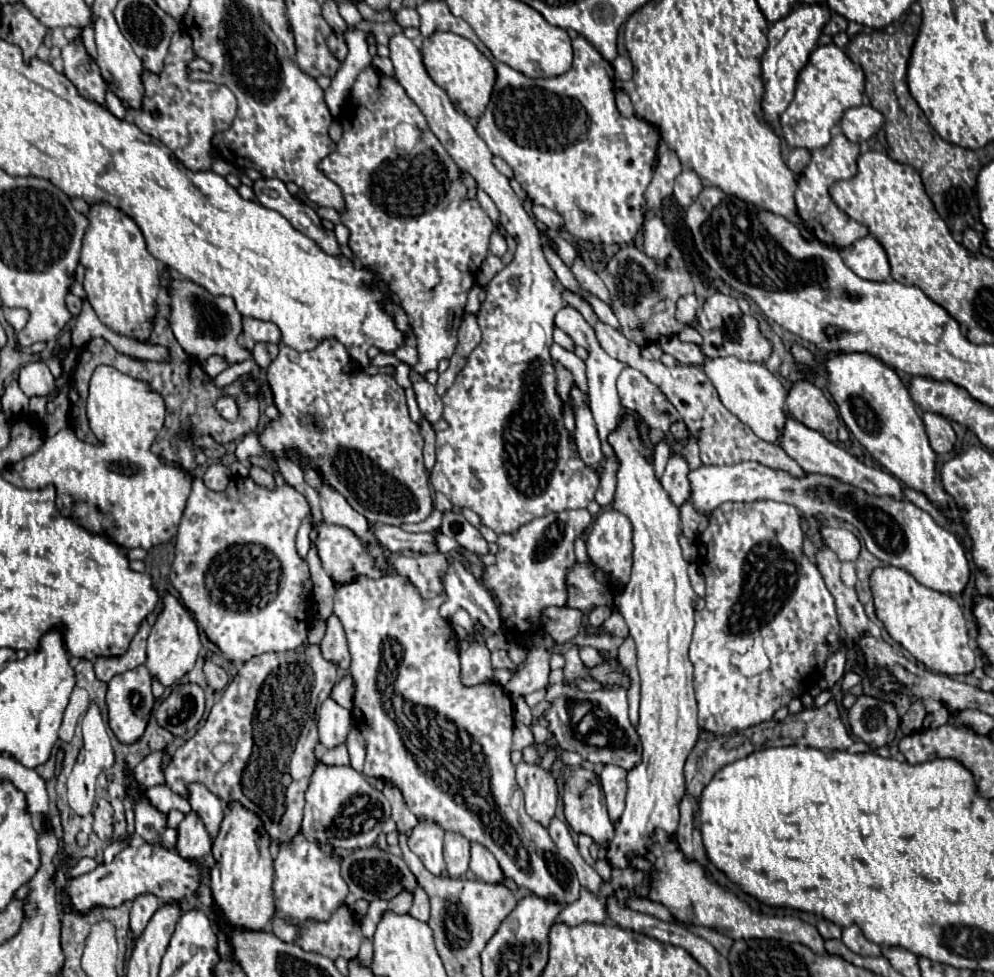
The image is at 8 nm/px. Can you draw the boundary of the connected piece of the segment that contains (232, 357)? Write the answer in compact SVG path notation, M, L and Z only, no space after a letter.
M173 279L167 289L171 297L171 327L179 345L197 361L205 361L209 355L221 355L229 363L241 363L251 357L247 349L237 345L241 333L241 315L235 309L231 297L215 297L201 285L187 279Z

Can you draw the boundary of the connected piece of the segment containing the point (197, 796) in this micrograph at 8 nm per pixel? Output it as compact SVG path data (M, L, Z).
M199 783L189 787L189 805L205 823L205 829L207 829L211 841L215 841L221 821L225 817L225 805Z

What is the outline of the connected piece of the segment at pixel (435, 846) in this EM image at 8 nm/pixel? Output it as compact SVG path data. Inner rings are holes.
M419 821L419 825L413 829L413 835L409 837L409 849L423 861L423 865L433 873L435 877L445 873L445 861L443 861L443 831L435 823Z

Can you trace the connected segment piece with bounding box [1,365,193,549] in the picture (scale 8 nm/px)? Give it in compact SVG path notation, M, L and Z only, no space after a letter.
M101 365L95 369L89 383L87 417L91 431L99 439L97 445L79 441L75 433L69 427L65 427L53 437L45 439L37 453L23 457L21 461L17 461L17 465L9 465L1 475L9 483L25 489L41 489L45 485L55 485L57 505L63 515L77 519L83 527L87 527L93 533L107 531L125 549L151 549L155 545L171 541L177 535L177 525L181 521L185 501L191 493L193 475L179 467L165 465L157 455L151 453L151 443L155 441L155 435L161 431L165 419L163 397L157 391L153 391L147 381L137 381L129 375L119 373L113 367Z

